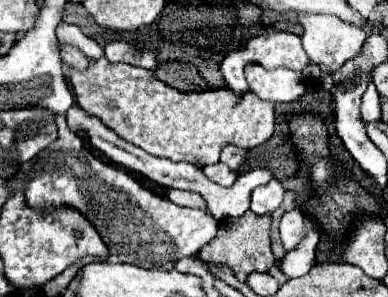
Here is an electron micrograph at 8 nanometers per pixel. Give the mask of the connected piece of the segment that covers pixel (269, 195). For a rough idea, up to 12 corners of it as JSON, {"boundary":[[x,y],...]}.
{"boundary":[[276,179],[254,189],[250,209],[258,215],[280,205],[282,185]]}

